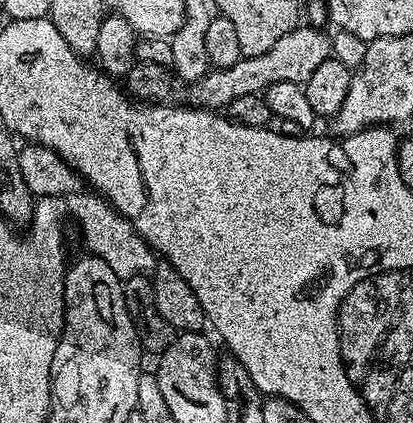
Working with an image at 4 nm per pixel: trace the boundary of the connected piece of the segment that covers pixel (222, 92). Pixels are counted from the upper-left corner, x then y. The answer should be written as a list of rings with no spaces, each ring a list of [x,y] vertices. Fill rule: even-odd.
[[[299,27],[288,31],[284,39],[279,39],[264,55],[242,57],[227,69],[211,68],[198,81],[189,82],[191,106],[211,111],[225,110],[232,99],[240,99],[240,95],[261,94],[272,83],[304,83],[332,55],[330,37],[322,34],[318,27]]]

